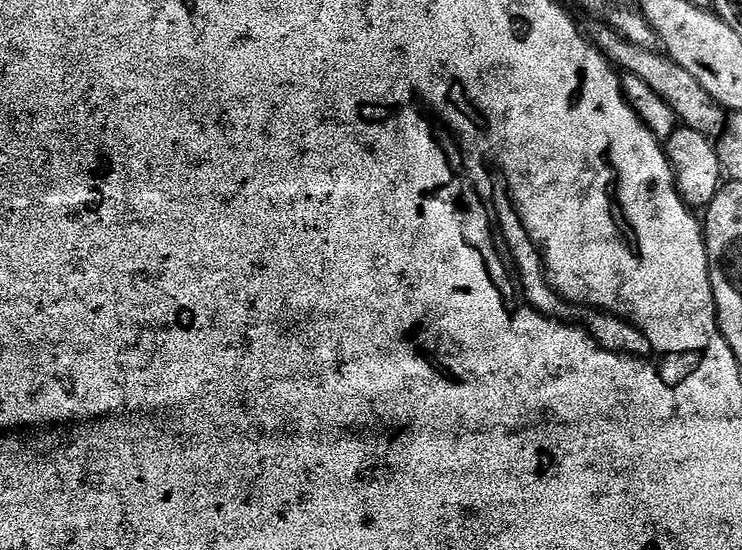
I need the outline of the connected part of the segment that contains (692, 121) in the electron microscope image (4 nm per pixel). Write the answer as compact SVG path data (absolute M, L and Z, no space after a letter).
M607 22L594 24L596 25L593 26L592 32L590 31L590 39L600 49L600 53L606 57L609 64L619 69L621 73L629 72L642 78L642 82L646 82L646 86L650 86L650 90L654 90L654 94L658 94L658 98L666 102L666 106L676 115L677 121L683 127L693 128L705 134L716 134L721 131L726 120L725 109L716 103L713 96L706 94L702 82L698 82L698 78L694 78L690 70L682 70L678 62L674 62L655 47L643 48L630 42L622 34L614 31Z

